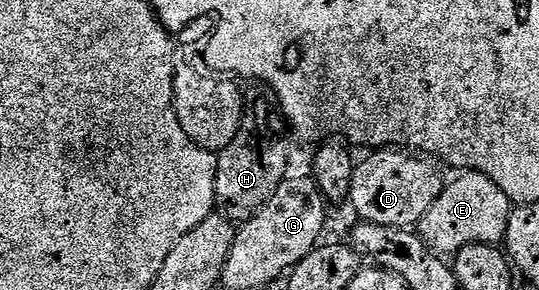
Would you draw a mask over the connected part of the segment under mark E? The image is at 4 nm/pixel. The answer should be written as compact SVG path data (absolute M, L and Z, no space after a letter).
M476 171L457 174L457 179L447 184L444 192L430 205L426 217L418 224L418 234L433 251L452 257L471 243L503 244L506 225L512 216L514 204L490 181L490 177Z

